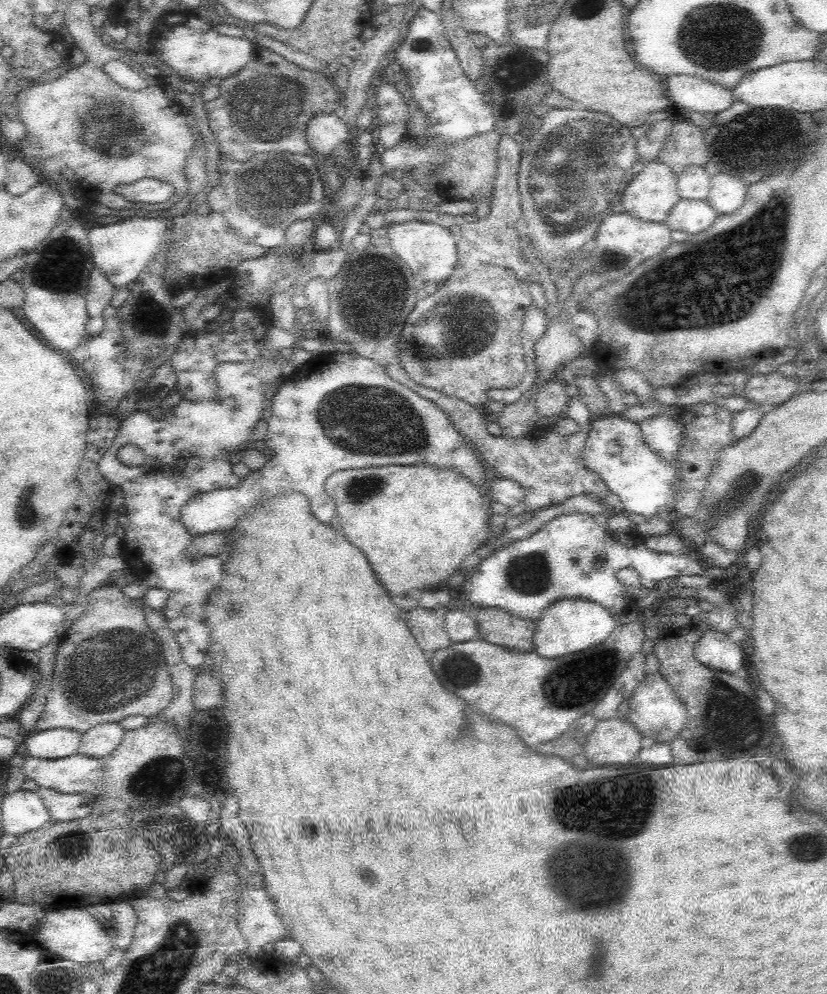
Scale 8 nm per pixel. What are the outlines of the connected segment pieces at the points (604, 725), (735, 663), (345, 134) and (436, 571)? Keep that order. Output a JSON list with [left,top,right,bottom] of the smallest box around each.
[[584,718,643,766],[694,629,744,672],[305,112,349,160],[325,462,493,597]]

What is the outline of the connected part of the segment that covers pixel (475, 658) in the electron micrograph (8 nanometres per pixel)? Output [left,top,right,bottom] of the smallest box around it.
[429,621,644,746]

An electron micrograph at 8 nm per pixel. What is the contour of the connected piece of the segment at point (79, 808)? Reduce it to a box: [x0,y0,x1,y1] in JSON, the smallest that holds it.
[37,787,94,821]

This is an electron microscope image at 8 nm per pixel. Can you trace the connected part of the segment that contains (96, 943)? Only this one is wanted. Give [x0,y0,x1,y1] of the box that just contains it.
[32,908,113,964]

